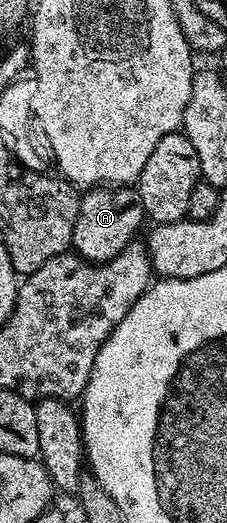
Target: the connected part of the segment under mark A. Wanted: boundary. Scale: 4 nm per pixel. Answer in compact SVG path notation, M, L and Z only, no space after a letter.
M97 186L87 189L80 198L80 213L74 222L71 251L92 264L114 259L137 239L136 231L146 224L140 193L132 186Z

